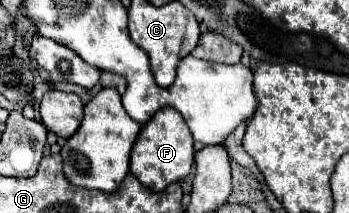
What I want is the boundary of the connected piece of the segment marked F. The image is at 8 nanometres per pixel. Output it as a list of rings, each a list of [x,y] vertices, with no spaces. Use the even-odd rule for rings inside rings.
[[[162,109],[162,113],[156,113],[140,131],[130,157],[130,171],[134,177],[148,187],[150,191],[162,191],[170,183],[182,181],[194,163],[194,147],[192,147],[190,129],[186,129],[186,121],[178,117],[172,109]]]

